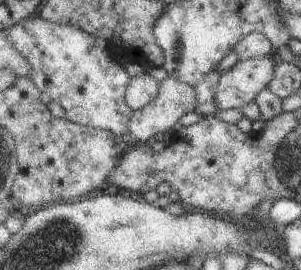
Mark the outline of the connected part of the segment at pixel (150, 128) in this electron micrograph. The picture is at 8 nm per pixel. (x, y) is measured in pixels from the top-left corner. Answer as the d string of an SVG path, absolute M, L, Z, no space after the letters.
M169 76L169 79L160 83L159 97L154 99L146 108L133 112L130 134L133 135L135 142L142 144L150 143L157 133L168 136L172 130L177 131L184 115L197 112L199 104L198 93L192 85Z

